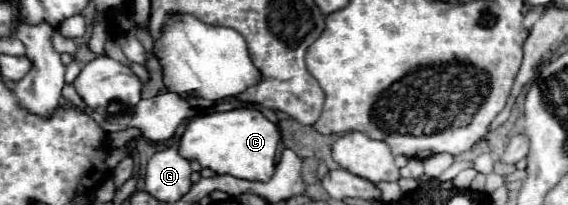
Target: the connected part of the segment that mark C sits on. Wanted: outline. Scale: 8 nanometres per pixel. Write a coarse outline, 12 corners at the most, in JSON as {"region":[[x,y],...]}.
{"region":[[260,110],[188,120],[178,154],[266,182],[280,130]]}

